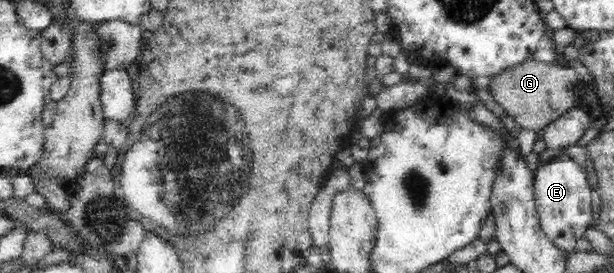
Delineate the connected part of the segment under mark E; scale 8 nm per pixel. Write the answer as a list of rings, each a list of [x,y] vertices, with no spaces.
[[[560,155],[539,165],[535,171],[535,195],[539,225],[554,246],[564,252],[575,250],[575,244],[589,229],[592,221],[592,190],[586,172],[568,155]]]

